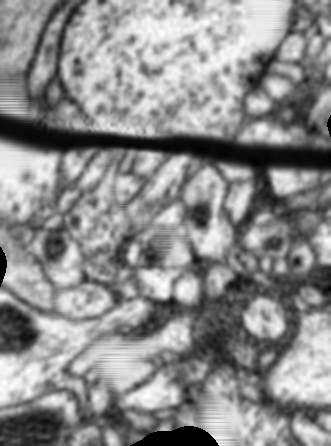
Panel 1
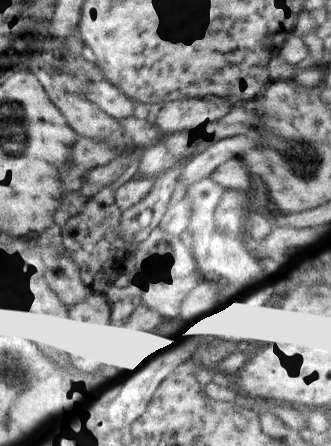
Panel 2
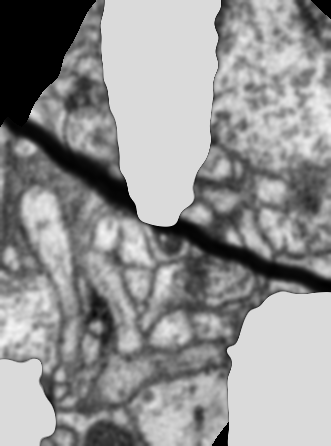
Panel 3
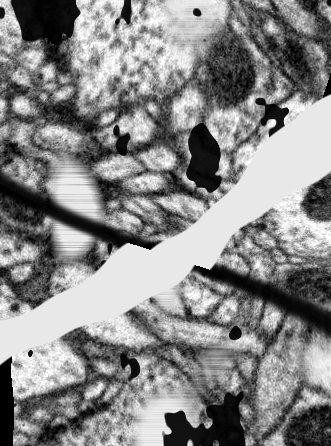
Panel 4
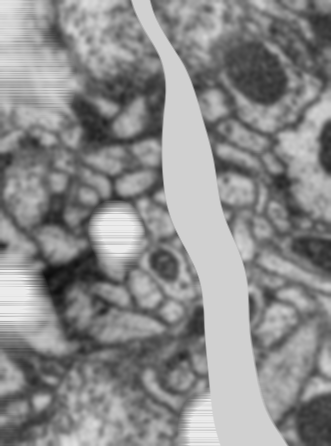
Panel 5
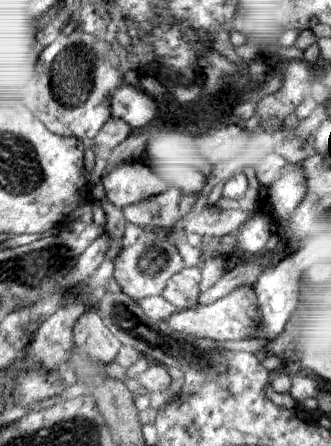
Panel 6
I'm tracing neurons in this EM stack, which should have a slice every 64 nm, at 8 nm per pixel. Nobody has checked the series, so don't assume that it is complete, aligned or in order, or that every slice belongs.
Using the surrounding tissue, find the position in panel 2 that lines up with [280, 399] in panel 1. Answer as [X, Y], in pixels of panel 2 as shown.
[245, 400]

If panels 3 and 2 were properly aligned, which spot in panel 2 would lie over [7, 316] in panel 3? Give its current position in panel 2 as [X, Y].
[199, 409]

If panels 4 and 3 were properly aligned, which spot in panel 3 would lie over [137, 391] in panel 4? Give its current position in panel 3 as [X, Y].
[19, 299]

